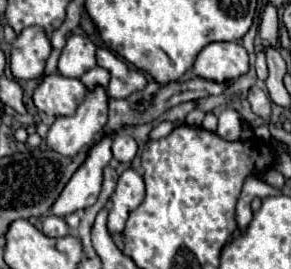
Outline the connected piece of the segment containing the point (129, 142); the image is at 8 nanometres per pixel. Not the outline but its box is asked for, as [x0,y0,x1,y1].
[113,132,137,162]

